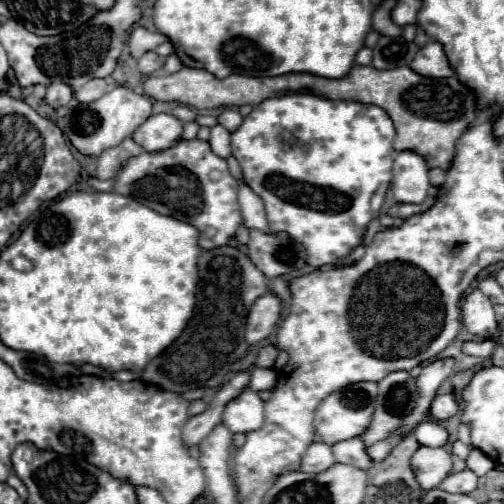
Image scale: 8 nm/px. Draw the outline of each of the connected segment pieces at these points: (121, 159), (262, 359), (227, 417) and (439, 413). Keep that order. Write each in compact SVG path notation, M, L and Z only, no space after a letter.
M130 137L124 139L118 147L112 147L108 151L104 151L100 157L98 157L98 169L96 169L96 177L100 181L106 181L106 179L114 179L116 173L120 171L120 167L124 167L124 163L128 159L132 159L132 155L140 155L142 153L142 147L136 145Z
M264 347L264 349L260 349L260 353L258 353L258 357L256 357L256 365L258 365L258 367L272 369L276 357L278 357L278 349L276 349L276 347Z
M244 387L244 391L224 407L222 423L232 433L250 433L260 429L264 423L264 401L256 391Z
M442 395L442 397L436 397L432 401L432 407L430 407L432 419L446 421L448 417L452 417L456 413L458 413L458 403L456 403L456 399L452 395Z

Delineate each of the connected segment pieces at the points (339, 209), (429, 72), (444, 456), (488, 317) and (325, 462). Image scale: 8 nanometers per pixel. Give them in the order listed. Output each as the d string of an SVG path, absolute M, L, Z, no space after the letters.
M294 93L294 95L284 95L284 97L270 97L270 99L264 99L260 105L256 105L254 111L238 127L238 131L232 133L232 155L238 159L238 163L242 167L244 183L248 183L248 187L252 187L252 191L256 191L256 195L262 197L272 233L274 235L286 233L290 239L296 239L296 243L304 245L304 249L306 249L308 265L320 267L320 265L338 263L344 257L348 257L350 251L356 249L356 245L360 243L362 233L368 227L368 223L380 213L384 195L392 181L392 163L396 157L396 151L392 147L394 137L396 137L396 131L394 131L390 117L386 115L384 109L380 109L376 105L364 105L364 103L354 103L354 101L332 101L332 99L316 97L310 93Z
M430 41L428 45L424 45L418 53L416 59L410 63L412 71L416 71L418 75L424 77L452 77L454 71L450 69L444 49L438 41Z
M418 447L412 455L412 471L422 489L434 489L450 473L452 455L442 447Z
M474 289L472 293L466 295L462 305L462 321L468 333L480 339L496 337L498 321L494 315L494 305L480 289Z
M312 443L304 457L302 457L302 465L300 469L306 471L306 473L322 473L326 471L330 465L334 465L334 455L332 455L332 449L330 445L326 443Z

